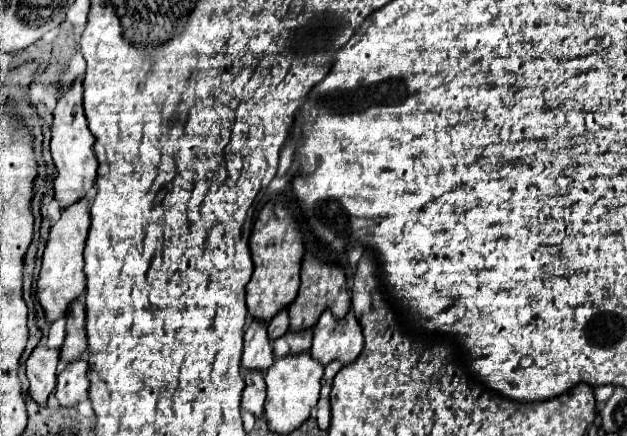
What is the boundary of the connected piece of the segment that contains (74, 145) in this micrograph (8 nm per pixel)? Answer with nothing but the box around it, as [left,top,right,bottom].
[51,82,97,208]

